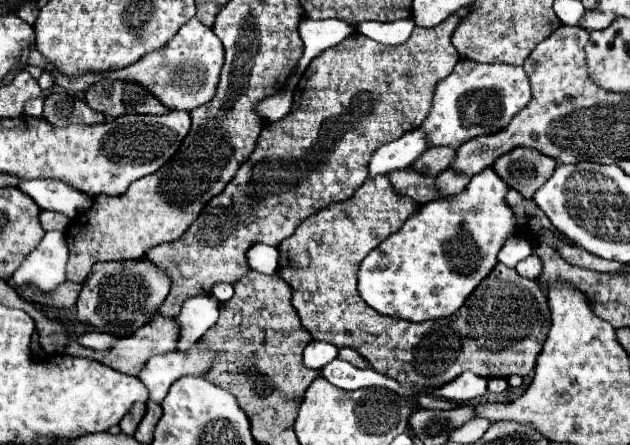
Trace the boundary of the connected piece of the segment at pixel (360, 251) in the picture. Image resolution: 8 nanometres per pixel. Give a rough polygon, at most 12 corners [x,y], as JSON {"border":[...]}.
{"border":[[387,177],[307,217],[279,277],[315,341],[403,387],[529,375],[551,313],[497,263],[451,317],[357,293],[419,211]]}

